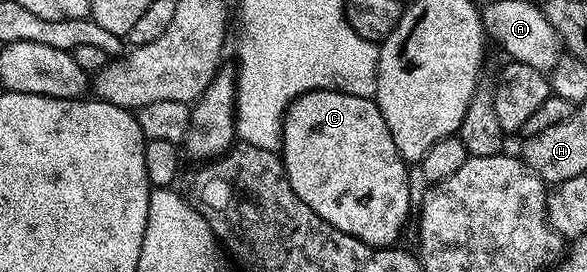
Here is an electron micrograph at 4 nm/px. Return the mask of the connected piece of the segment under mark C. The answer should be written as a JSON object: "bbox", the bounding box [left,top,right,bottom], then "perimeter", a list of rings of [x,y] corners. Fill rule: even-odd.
{"bbox":[279,89,409,247],"perimeter":[[[316,89],[297,97],[290,103],[285,111],[285,117],[281,121],[279,156],[285,164],[287,179],[291,183],[291,191],[295,191],[295,195],[299,195],[299,199],[303,199],[303,203],[307,203],[307,207],[311,207],[311,211],[315,211],[315,215],[319,215],[319,219],[331,223],[331,227],[374,247],[393,247],[400,242],[397,240],[400,239],[401,232],[404,231],[405,224],[409,221],[409,173],[405,170],[408,169],[407,163],[399,155],[399,151],[395,147],[395,139],[391,139],[391,131],[387,131],[387,123],[383,119],[374,98],[347,95],[340,93],[337,89]]]}

